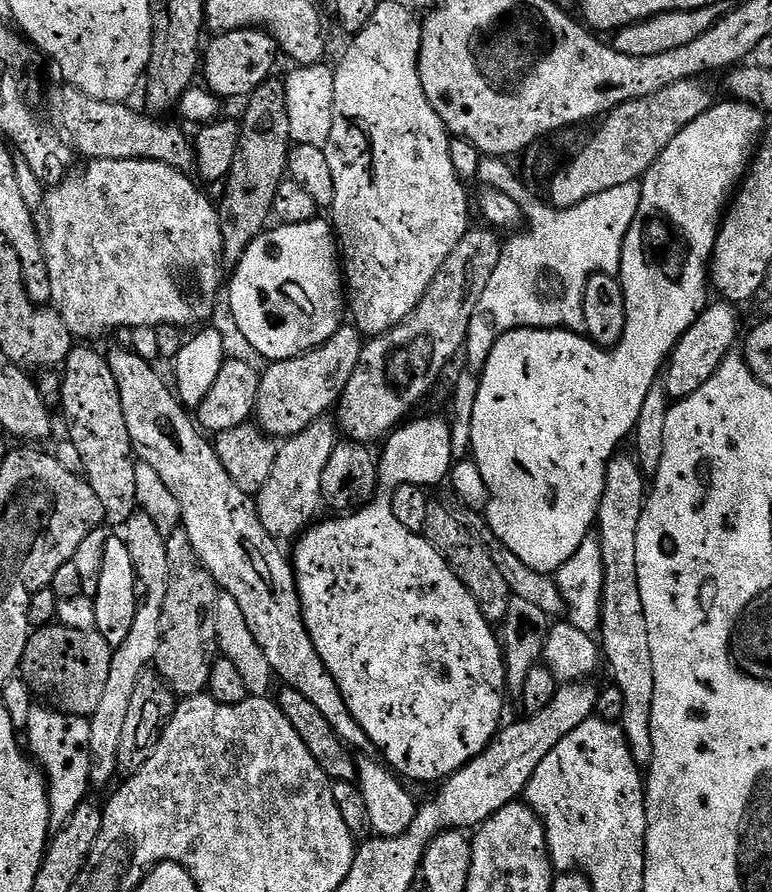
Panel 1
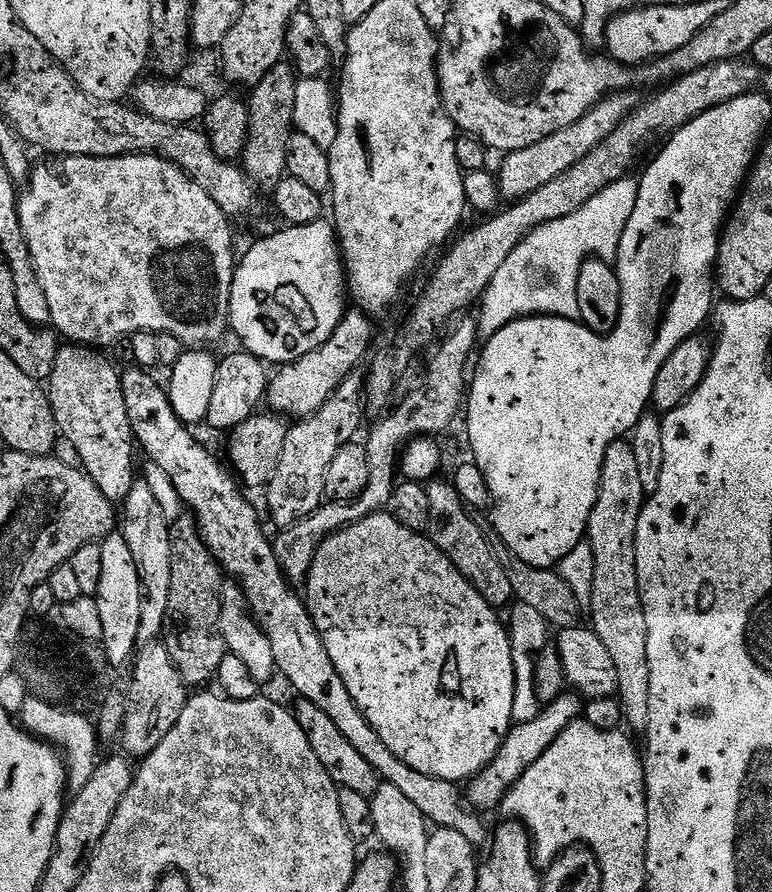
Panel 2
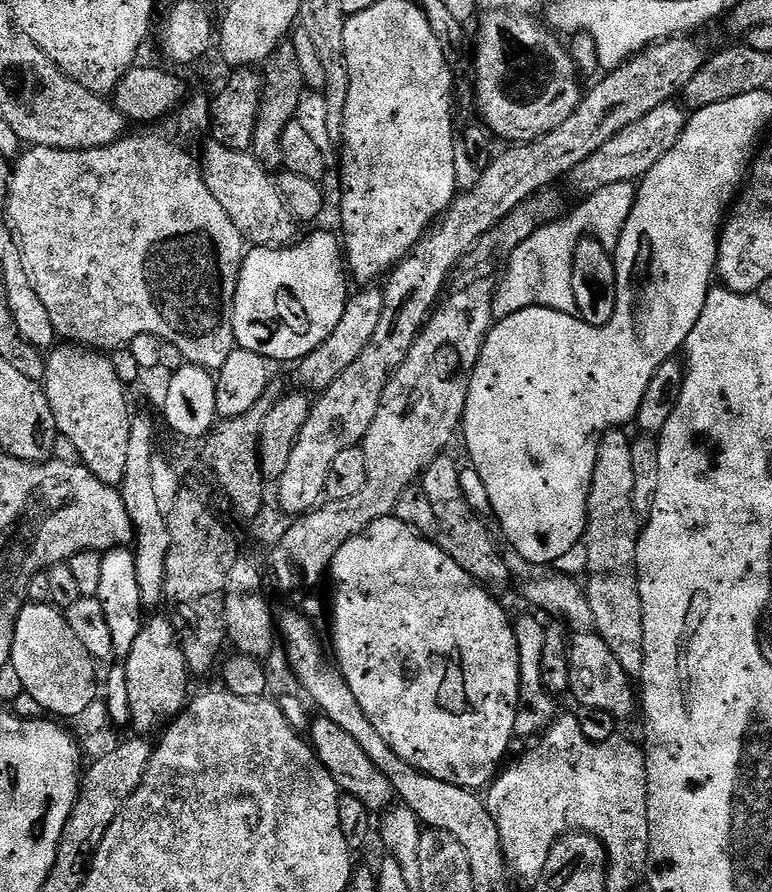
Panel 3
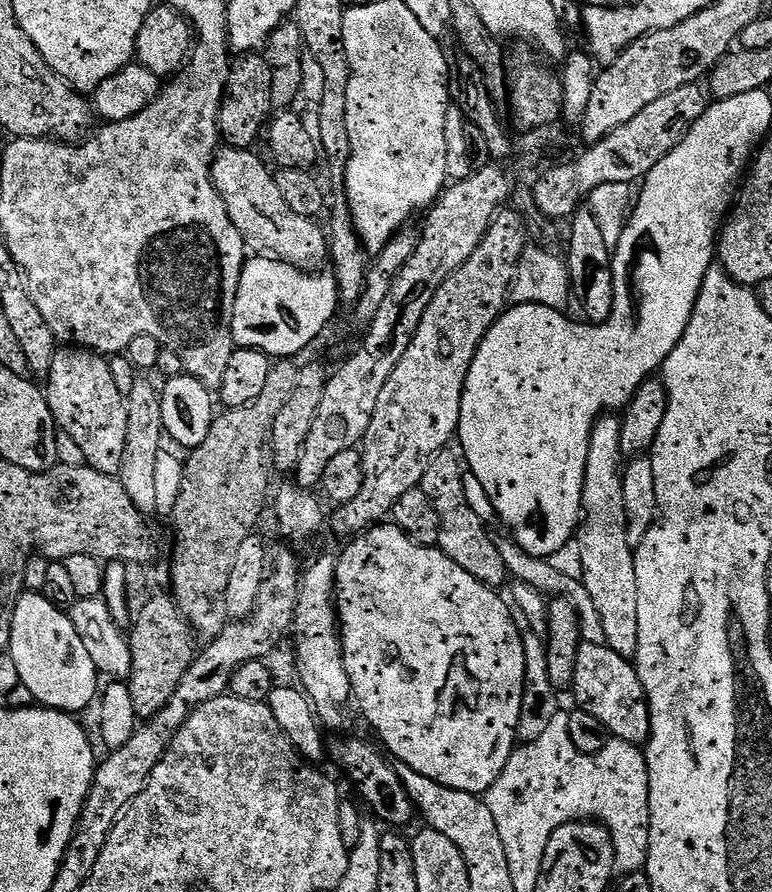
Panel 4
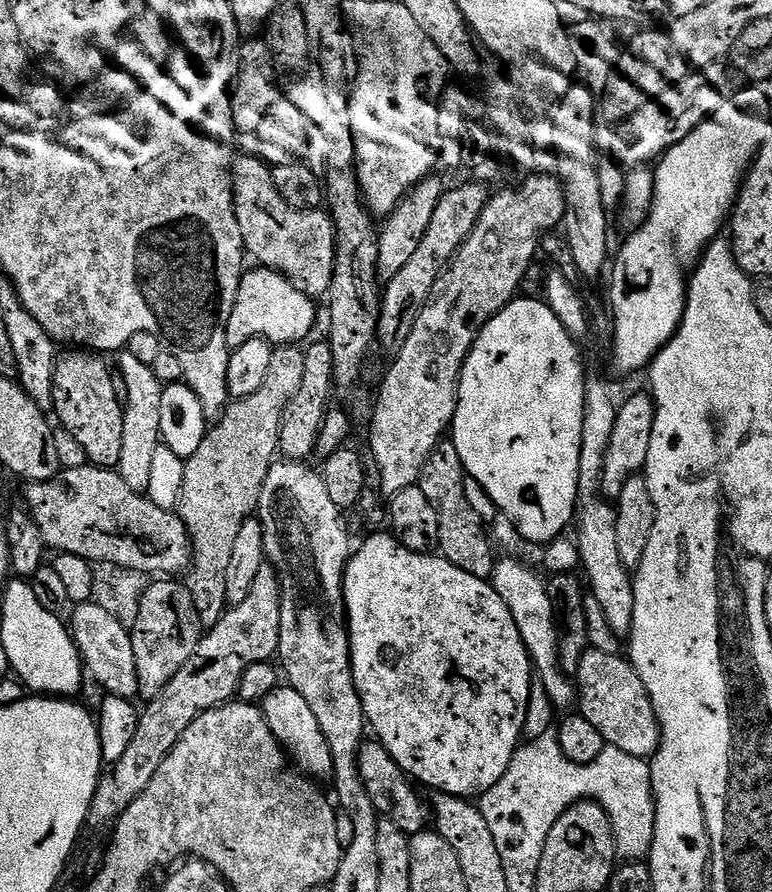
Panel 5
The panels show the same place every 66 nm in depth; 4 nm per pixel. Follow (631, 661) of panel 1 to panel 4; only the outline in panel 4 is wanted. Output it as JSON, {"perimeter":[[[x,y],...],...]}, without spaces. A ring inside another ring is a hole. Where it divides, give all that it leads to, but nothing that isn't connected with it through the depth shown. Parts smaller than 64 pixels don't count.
{"perimeter":[[[605,414],[596,421],[590,434],[590,450],[586,454],[586,474],[582,486],[582,519],[578,529],[578,539],[582,546],[583,583],[590,592],[591,601],[602,618],[602,627],[606,634],[606,644],[610,650],[632,658],[638,650],[638,578],[634,578],[633,541],[628,541],[630,525],[626,518],[626,501],[622,498],[624,473],[622,465],[626,457],[622,450],[622,426],[620,416]]]}

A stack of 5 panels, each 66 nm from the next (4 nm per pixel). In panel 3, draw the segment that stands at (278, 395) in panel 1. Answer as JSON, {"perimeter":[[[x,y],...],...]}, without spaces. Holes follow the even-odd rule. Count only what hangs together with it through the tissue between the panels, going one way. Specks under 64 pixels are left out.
{"perimeter":[[[366,286],[356,291],[349,295],[345,313],[342,314],[342,320],[338,326],[334,327],[334,332],[309,356],[295,365],[294,369],[296,369],[296,376],[300,379],[301,386],[313,388],[313,393],[319,394],[327,390],[330,382],[334,382],[334,378],[338,378],[338,374],[345,372],[349,368],[350,362],[357,360],[358,354],[362,354],[362,350],[366,350],[366,345],[370,343],[374,329],[378,326],[378,318],[382,314],[384,305],[383,291],[376,286]]]}

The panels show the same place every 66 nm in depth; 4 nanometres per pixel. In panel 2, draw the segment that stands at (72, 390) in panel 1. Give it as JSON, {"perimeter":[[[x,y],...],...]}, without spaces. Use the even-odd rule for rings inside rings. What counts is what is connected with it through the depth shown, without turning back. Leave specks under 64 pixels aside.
{"perimeter":[[[66,344],[61,347],[55,366],[48,381],[49,400],[55,412],[59,435],[77,447],[81,467],[106,495],[108,501],[122,504],[130,494],[136,479],[134,473],[134,454],[136,455],[135,436],[126,413],[125,395],[122,394],[121,373],[99,349],[88,345]]]}

